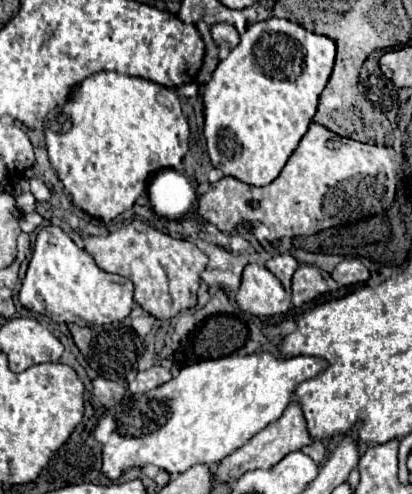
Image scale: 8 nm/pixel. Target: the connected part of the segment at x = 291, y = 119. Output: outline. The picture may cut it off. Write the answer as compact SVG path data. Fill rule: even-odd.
M284 18L254 22L204 86L204 138L214 168L250 186L270 184L306 134L336 56L336 44Z

